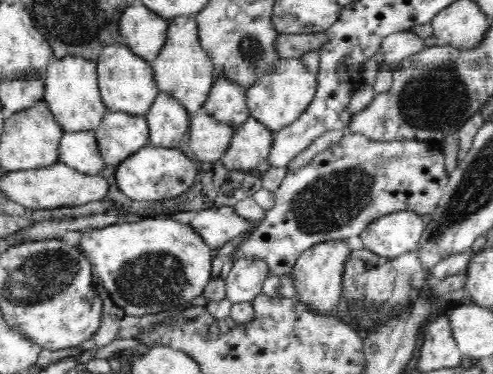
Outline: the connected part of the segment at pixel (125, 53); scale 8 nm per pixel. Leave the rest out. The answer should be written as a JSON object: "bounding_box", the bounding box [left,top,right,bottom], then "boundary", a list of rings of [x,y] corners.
{"bounding_box":[96,43,160,115],"boundary":[[[113,43],[102,49],[96,64],[100,96],[108,111],[141,115],[147,113],[160,91],[154,78],[154,69],[143,57],[133,53],[123,43]]]}

